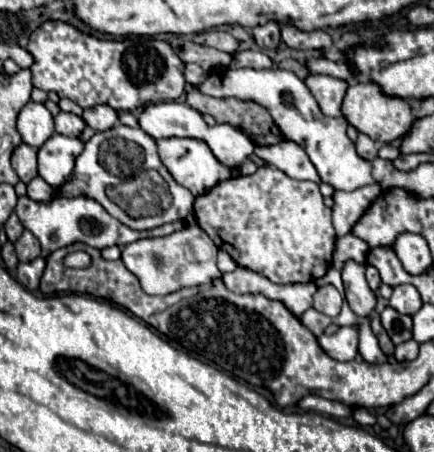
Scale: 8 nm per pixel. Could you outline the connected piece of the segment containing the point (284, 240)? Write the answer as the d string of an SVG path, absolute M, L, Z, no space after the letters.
M261 166L251 176L229 178L219 182L209 194L197 196L193 210L199 226L221 250L225 250L239 266L255 270L271 282L295 284L301 280L317 280L331 266L337 236L331 224L331 210L323 204L323 196L315 182L297 182L273 166Z

